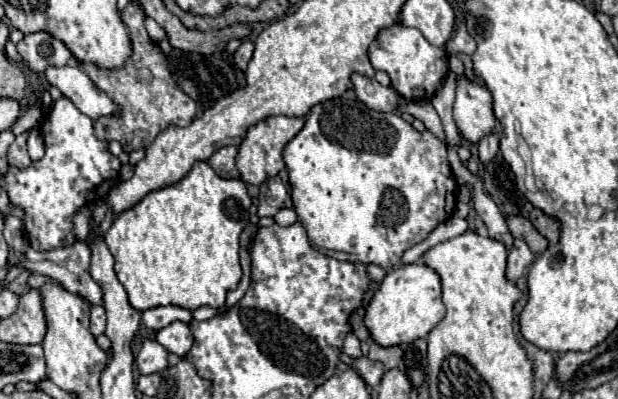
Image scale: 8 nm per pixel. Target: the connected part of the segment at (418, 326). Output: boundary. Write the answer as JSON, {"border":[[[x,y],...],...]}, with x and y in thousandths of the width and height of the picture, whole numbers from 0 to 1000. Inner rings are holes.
{"border":[[[655,662],[626,682],[613,727],[591,767],[587,807],[597,827],[600,852],[626,872],[688,847],[694,827],[717,802],[717,792],[720,767],[714,757],[714,707],[707,682],[701,682],[688,662]]]}

